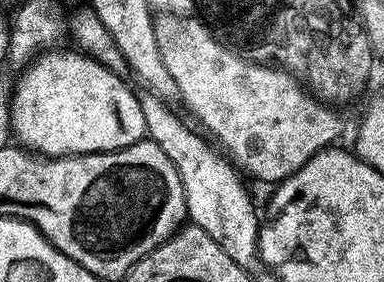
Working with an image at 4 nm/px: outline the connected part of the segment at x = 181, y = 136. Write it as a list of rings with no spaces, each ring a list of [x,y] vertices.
[[[143,89],[138,92],[138,97],[141,113],[145,113],[146,138],[165,149],[165,157],[173,161],[181,177],[185,211],[188,216],[191,214],[190,222],[205,229],[205,233],[212,235],[223,245],[225,253],[232,257],[238,256],[238,251],[254,252],[261,230],[259,231],[259,219],[255,216],[255,207],[251,204],[251,195],[239,180],[240,172],[194,126],[186,127],[159,100],[162,98],[158,94]]]

